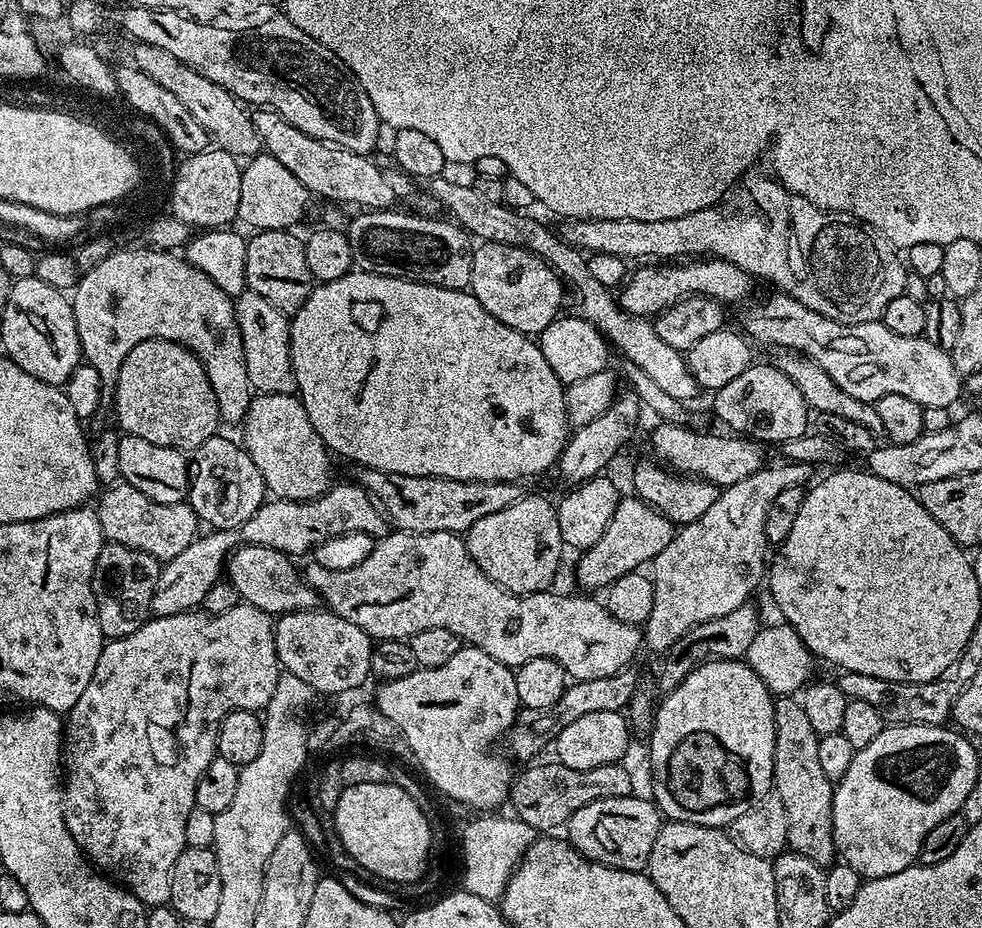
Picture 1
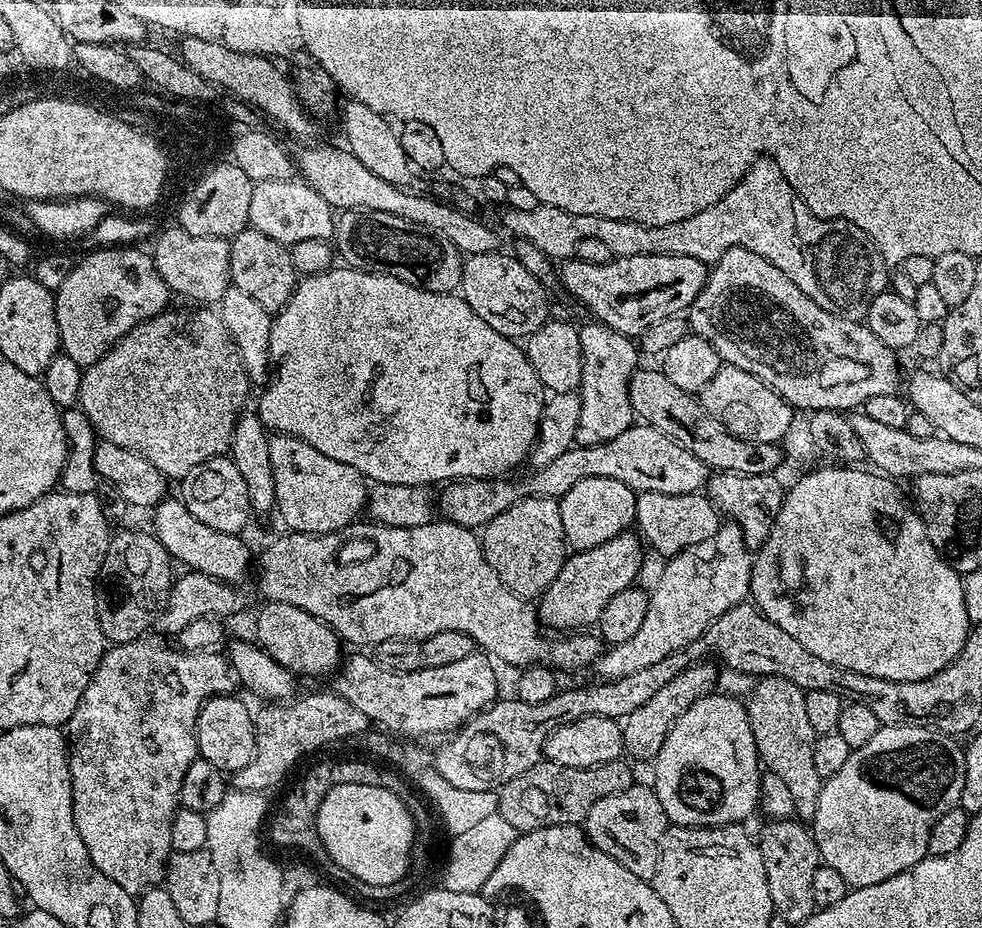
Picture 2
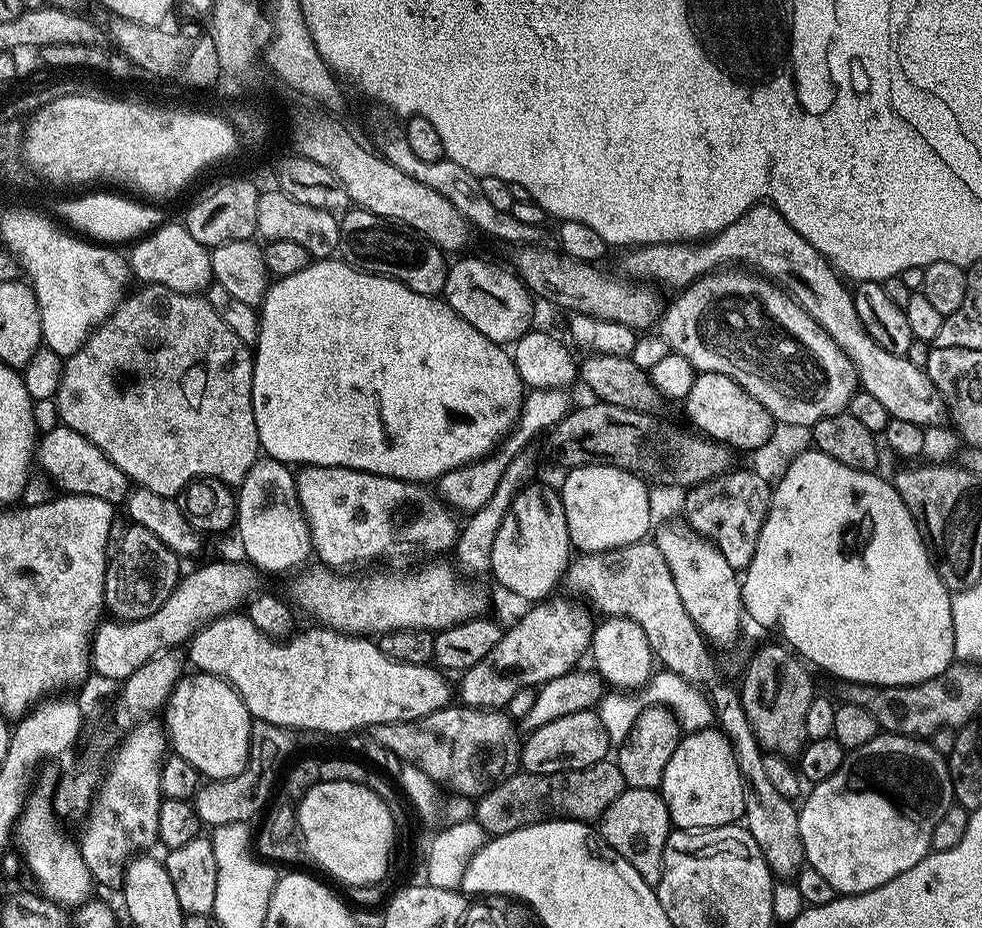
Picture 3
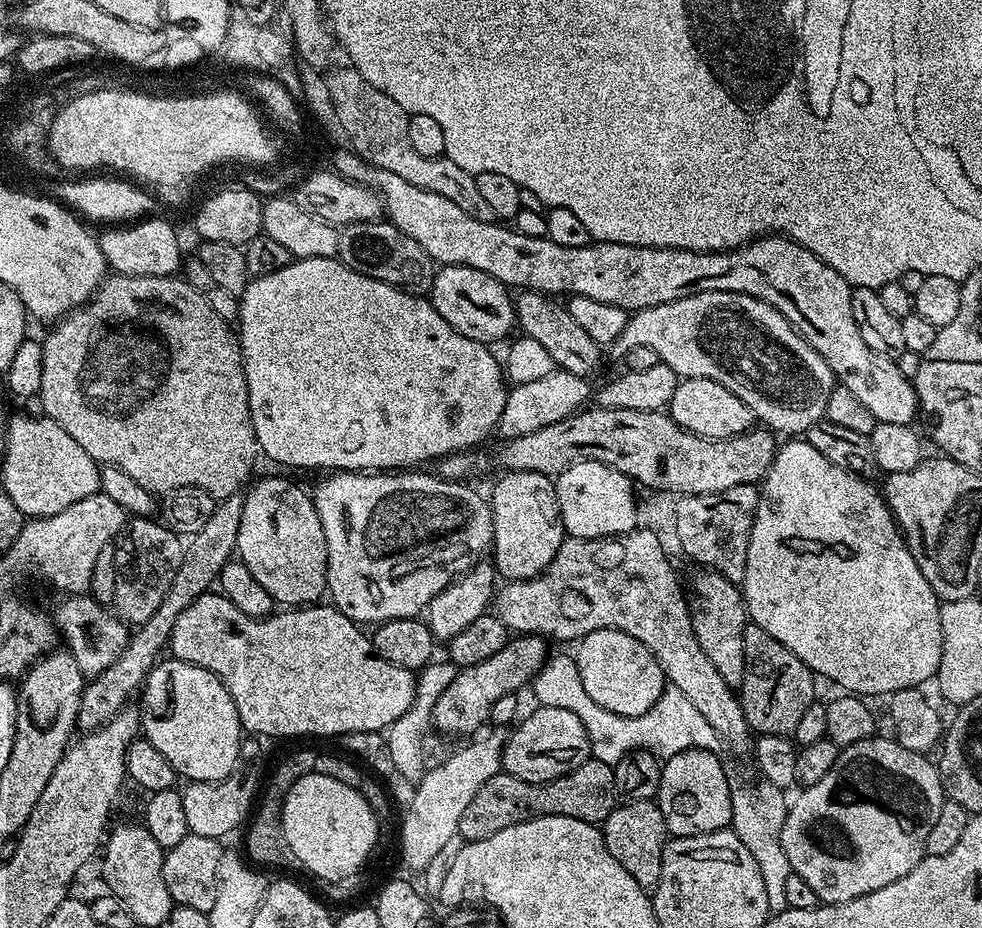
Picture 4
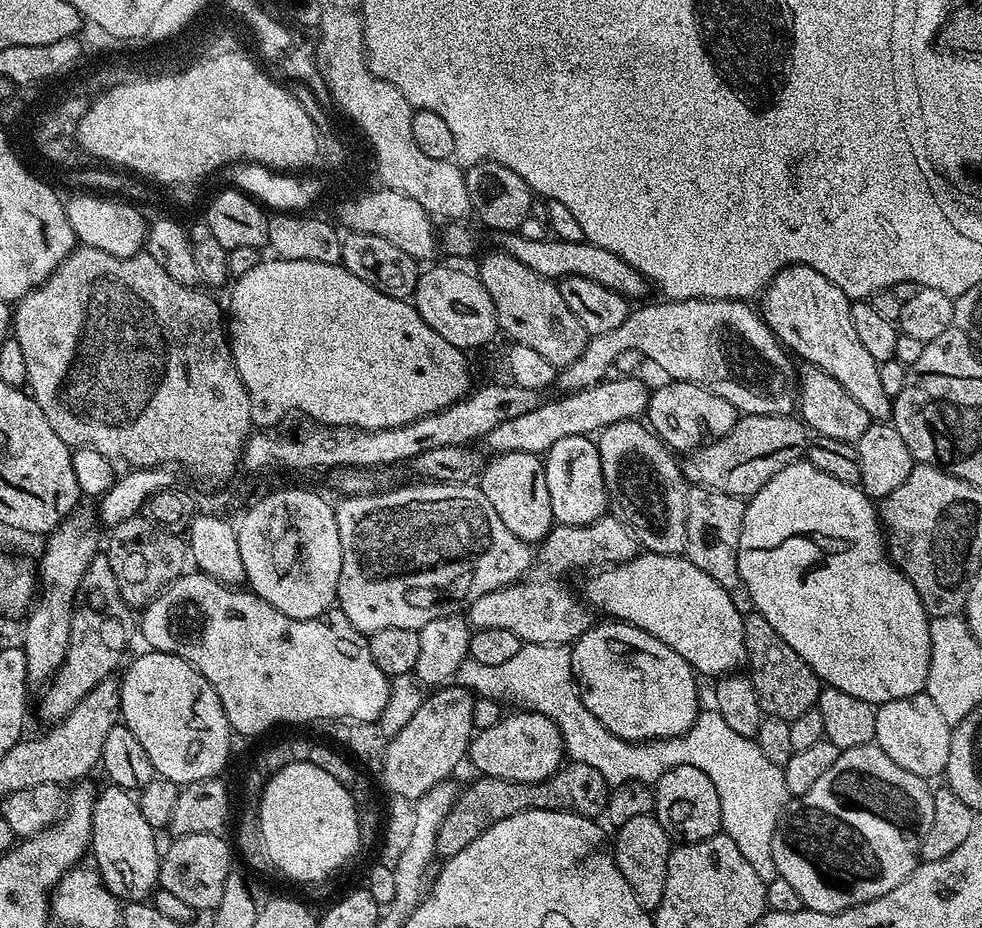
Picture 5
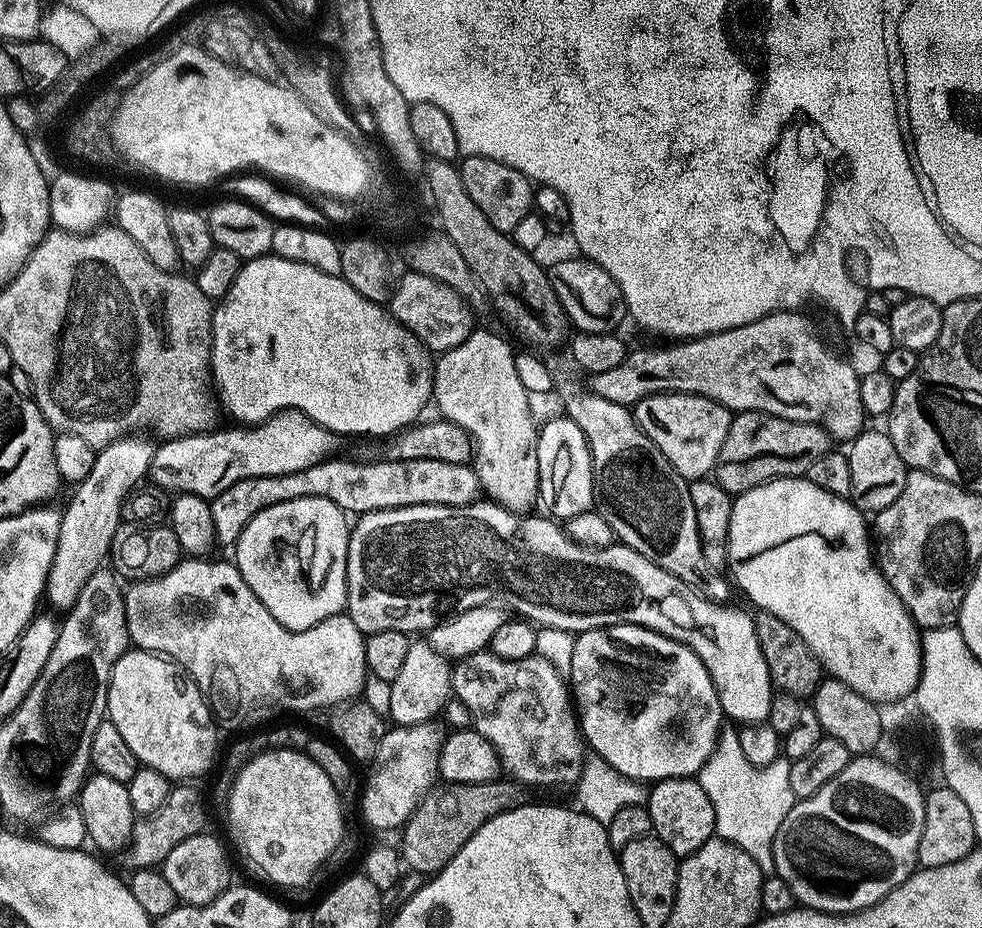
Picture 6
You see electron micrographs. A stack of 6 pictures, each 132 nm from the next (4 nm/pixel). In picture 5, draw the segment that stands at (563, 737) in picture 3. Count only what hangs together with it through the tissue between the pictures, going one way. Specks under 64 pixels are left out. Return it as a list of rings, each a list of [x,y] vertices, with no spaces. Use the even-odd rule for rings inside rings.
[[[516,710],[513,716],[501,715],[490,730],[473,735],[468,745],[467,759],[480,776],[502,778],[510,782],[542,782],[550,778],[565,763],[564,739],[558,726],[548,716],[527,710]]]

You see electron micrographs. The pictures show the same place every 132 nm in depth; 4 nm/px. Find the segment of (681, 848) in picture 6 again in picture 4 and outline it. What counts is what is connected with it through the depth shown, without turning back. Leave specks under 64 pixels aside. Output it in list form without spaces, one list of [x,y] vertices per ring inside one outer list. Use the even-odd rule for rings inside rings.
[[[691,748],[663,761],[658,803],[673,837],[697,836],[727,829],[732,822],[732,789],[716,752]]]

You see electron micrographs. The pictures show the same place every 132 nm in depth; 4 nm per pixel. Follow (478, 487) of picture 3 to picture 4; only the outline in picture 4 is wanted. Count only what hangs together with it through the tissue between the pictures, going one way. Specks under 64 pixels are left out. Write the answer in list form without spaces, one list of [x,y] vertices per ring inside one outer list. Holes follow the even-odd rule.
[[[560,367],[534,382],[512,384],[498,425],[499,435],[502,434],[504,440],[522,438],[522,434],[534,434],[534,430],[542,430],[542,426],[554,426],[554,422],[570,418],[589,403],[594,392],[590,384],[587,379],[568,373]]]

